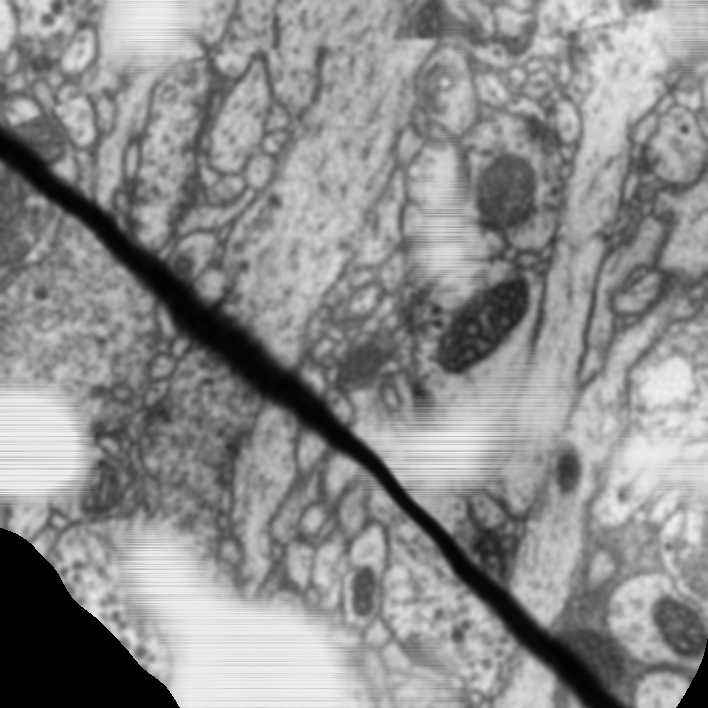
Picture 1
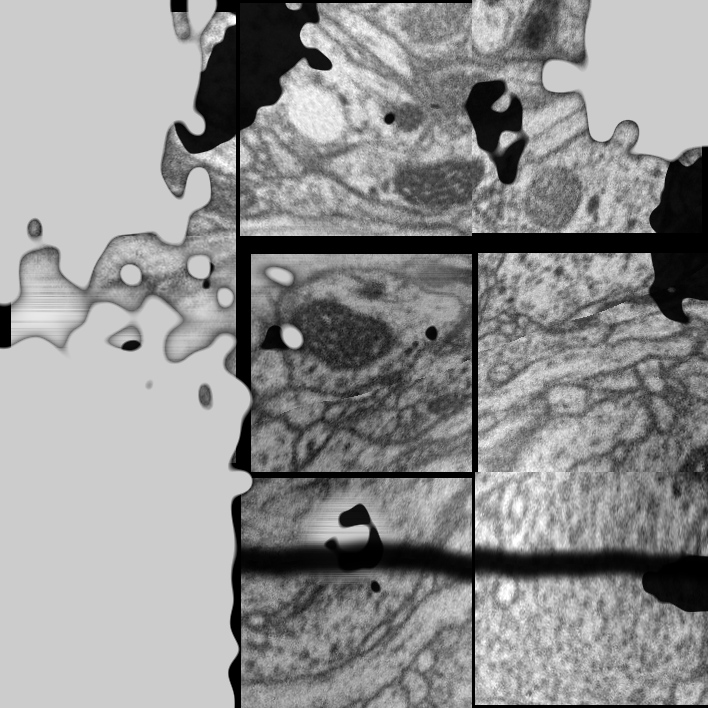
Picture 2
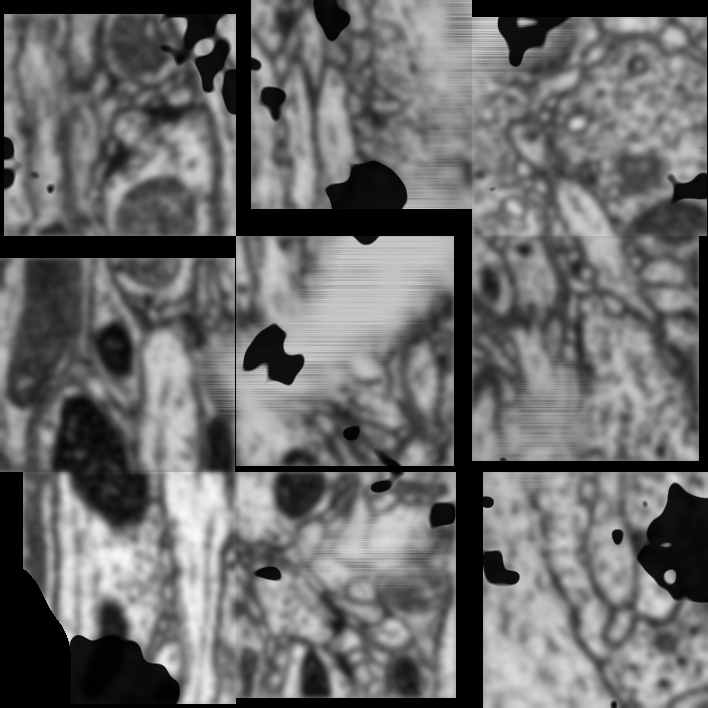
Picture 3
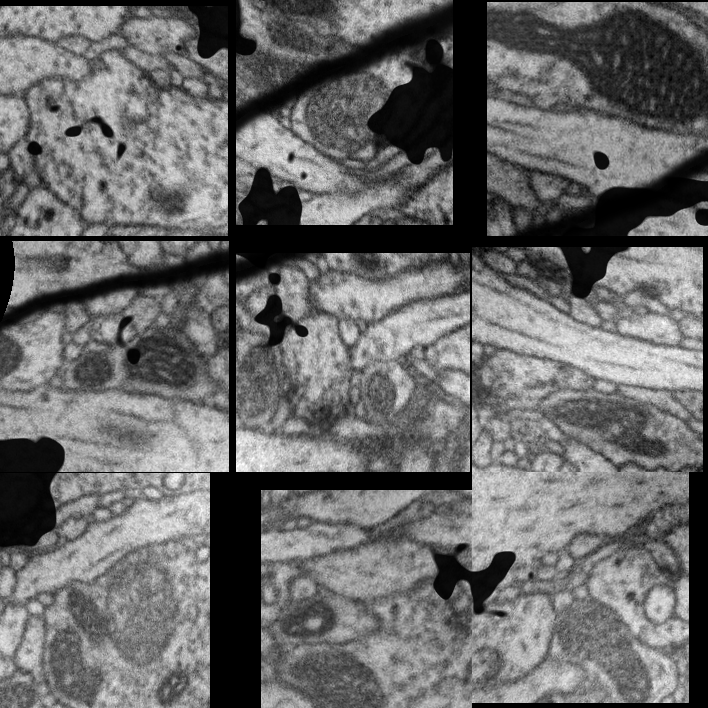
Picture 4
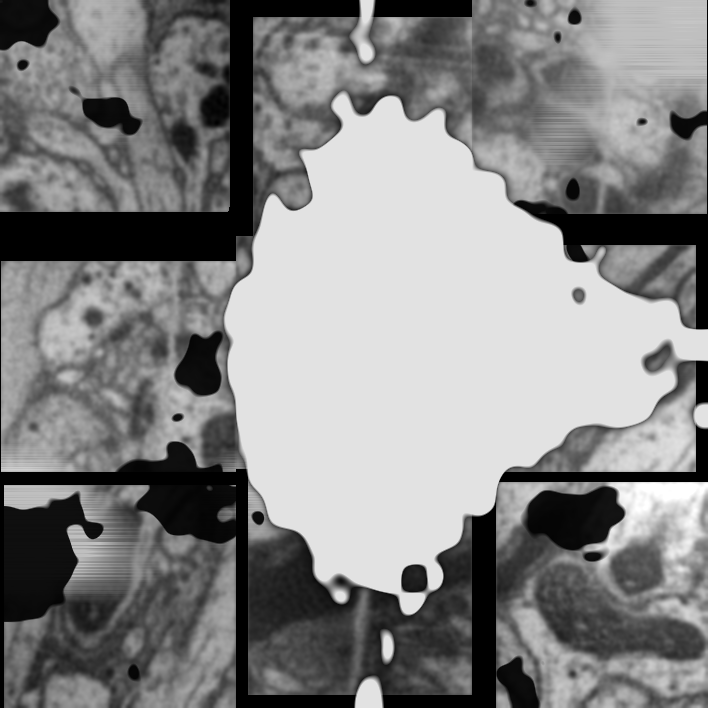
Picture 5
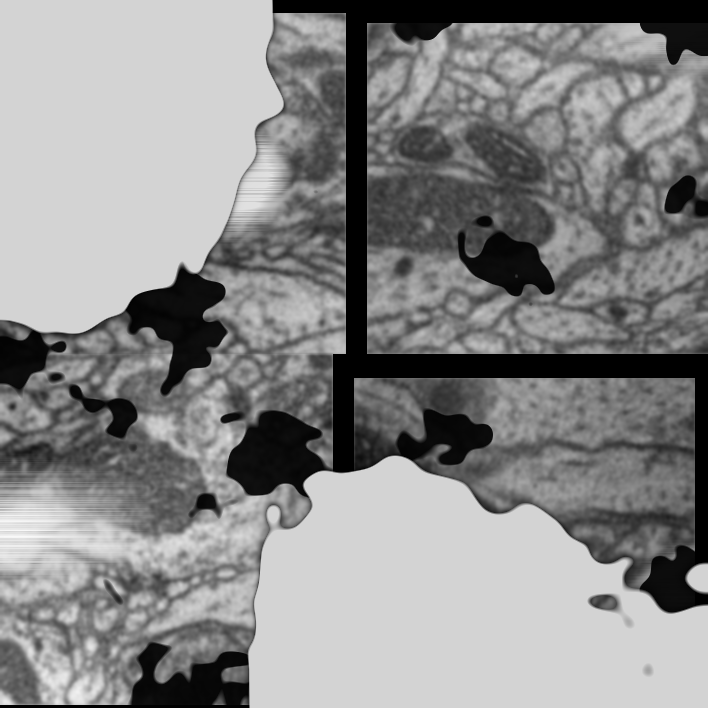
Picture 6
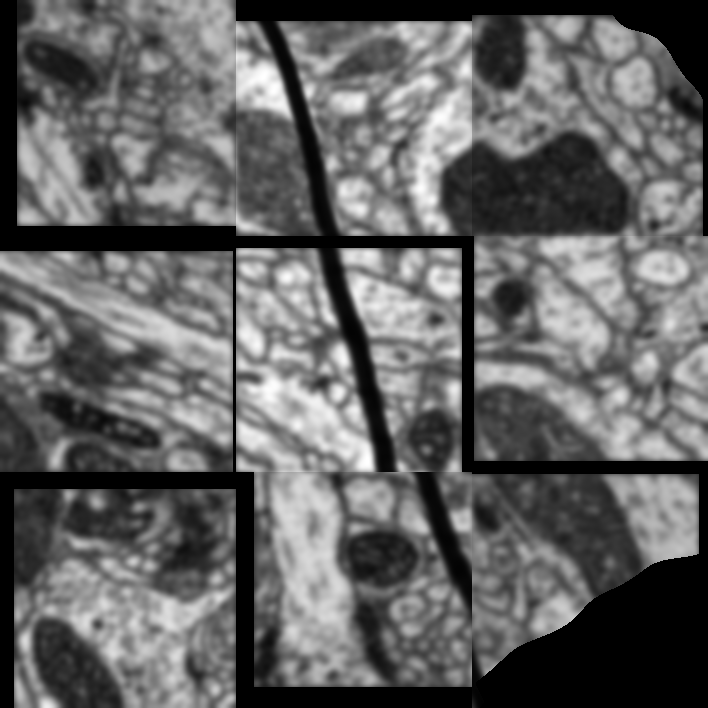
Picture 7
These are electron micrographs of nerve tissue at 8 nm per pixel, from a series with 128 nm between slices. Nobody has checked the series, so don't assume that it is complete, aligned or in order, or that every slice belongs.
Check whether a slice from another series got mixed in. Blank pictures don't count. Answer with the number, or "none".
5

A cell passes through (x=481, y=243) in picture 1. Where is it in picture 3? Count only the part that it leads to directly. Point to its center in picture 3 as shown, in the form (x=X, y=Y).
(x=310, y=535)

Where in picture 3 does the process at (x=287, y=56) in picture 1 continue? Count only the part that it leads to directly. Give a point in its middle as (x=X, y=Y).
(x=567, y=518)

